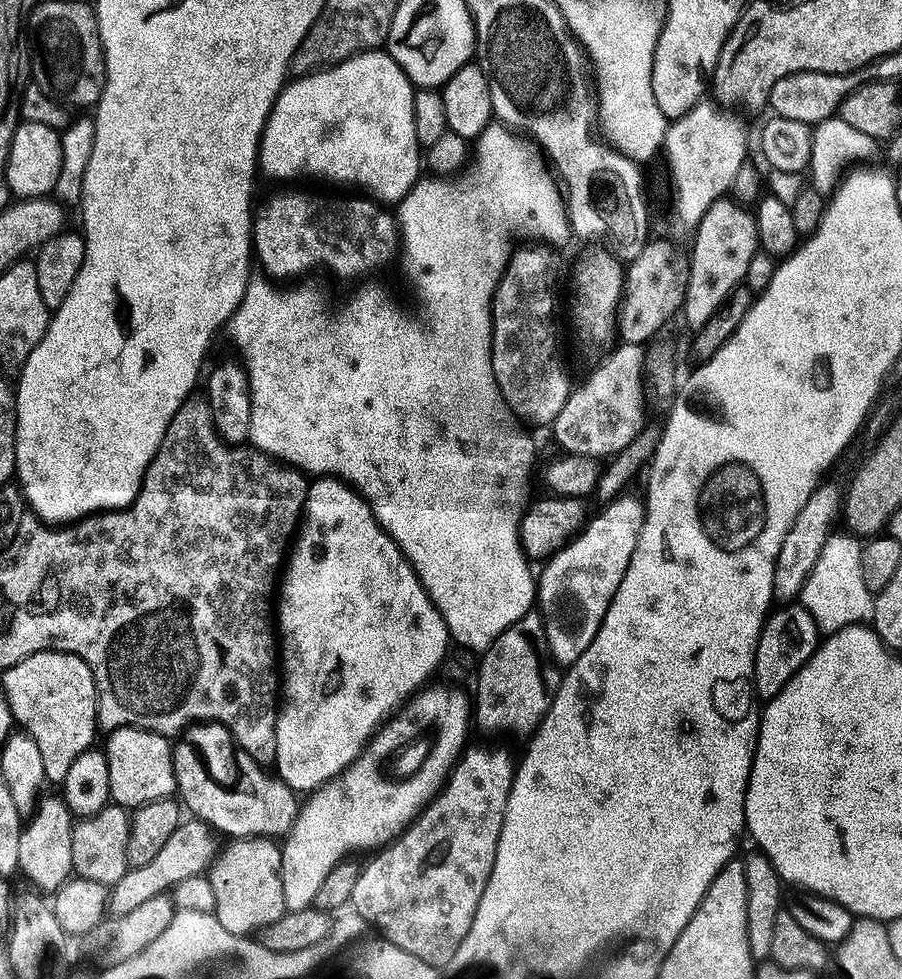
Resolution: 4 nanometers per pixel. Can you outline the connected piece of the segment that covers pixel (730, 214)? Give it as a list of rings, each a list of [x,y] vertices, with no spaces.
[[[726,199],[718,202],[707,213],[701,231],[698,233],[697,245],[690,249],[690,276],[686,284],[686,296],[682,316],[685,325],[694,329],[694,332],[703,331],[704,327],[712,321],[714,313],[721,308],[722,302],[732,292],[737,291],[744,280],[749,277],[750,266],[753,264],[754,254],[760,251],[760,243],[755,233],[754,220],[745,216],[743,207],[736,201]]]

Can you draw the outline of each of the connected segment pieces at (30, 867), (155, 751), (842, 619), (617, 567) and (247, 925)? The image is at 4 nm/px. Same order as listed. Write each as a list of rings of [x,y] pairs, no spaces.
[[[60,797],[46,798],[38,806],[32,820],[17,837],[15,857],[17,867],[24,870],[39,891],[45,895],[62,886],[65,876],[75,871],[73,866],[74,819],[71,809]]]
[[[119,732],[110,741],[112,761],[111,799],[118,806],[129,810],[139,810],[165,798],[177,795],[180,783],[176,773],[178,748],[173,741],[155,732]]]
[[[843,532],[833,533],[827,540],[819,562],[795,595],[793,605],[806,618],[820,644],[834,641],[851,629],[875,629],[878,600],[866,586],[864,553]]]
[[[625,494],[617,500],[613,500],[602,508],[602,512],[564,548],[557,551],[546,563],[546,567],[538,584],[537,601],[544,604],[542,608],[545,622],[544,638],[550,642],[550,650],[561,667],[568,668],[579,663],[585,651],[590,648],[590,643],[597,637],[599,626],[604,621],[604,614],[608,612],[617,594],[624,584],[628,572],[632,568],[633,558],[640,547],[640,534],[645,526],[645,503]]]
[[[259,839],[229,841],[227,848],[226,858],[209,880],[216,899],[213,916],[229,936],[242,940],[254,932],[263,932],[288,913],[282,886],[283,854],[273,844]]]

